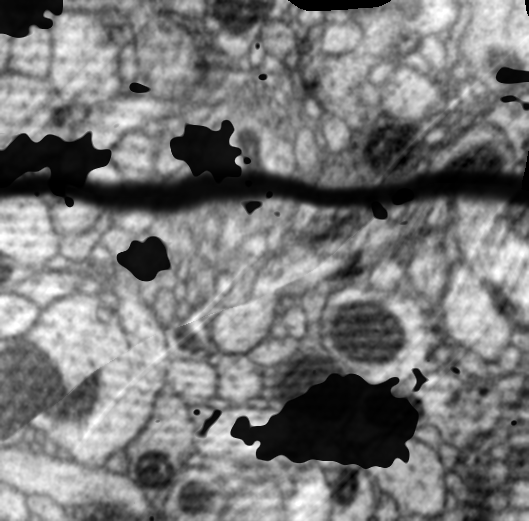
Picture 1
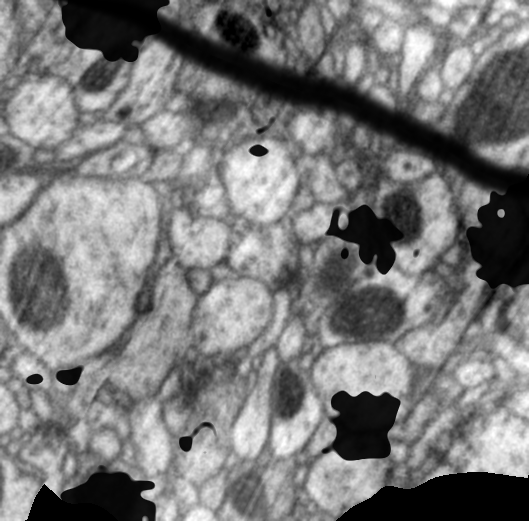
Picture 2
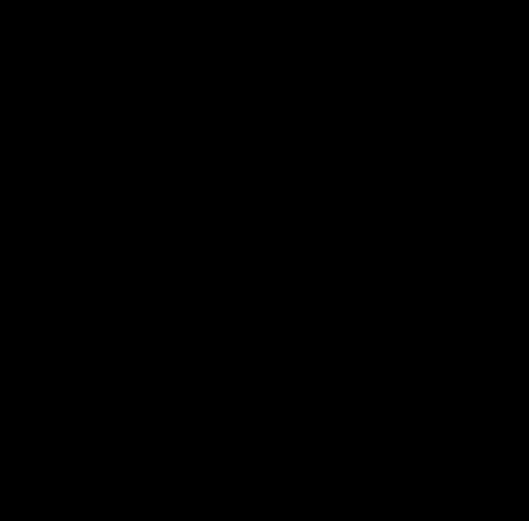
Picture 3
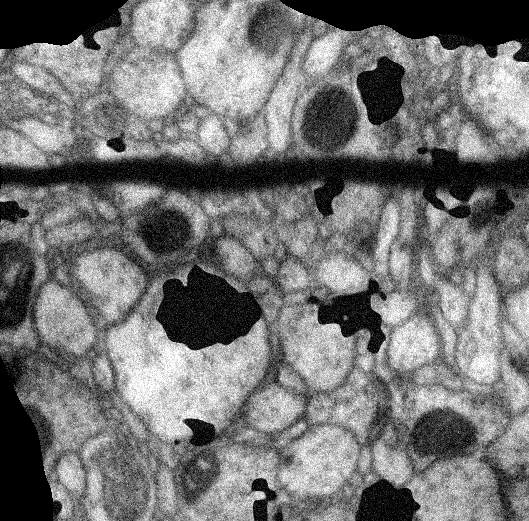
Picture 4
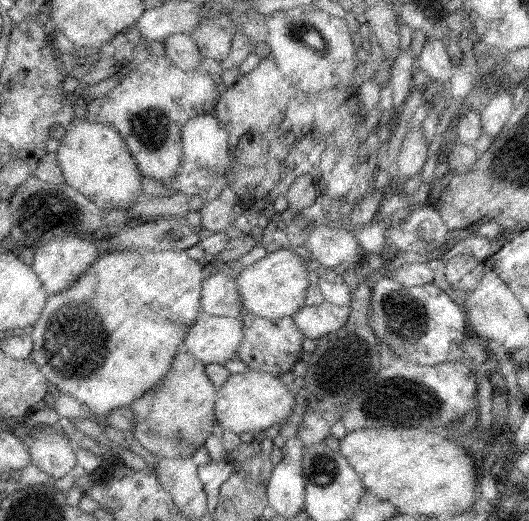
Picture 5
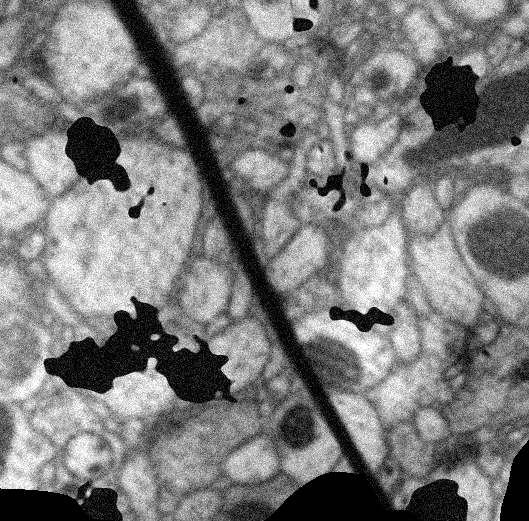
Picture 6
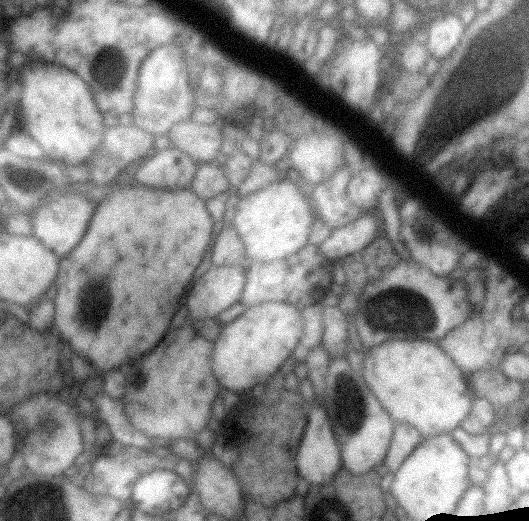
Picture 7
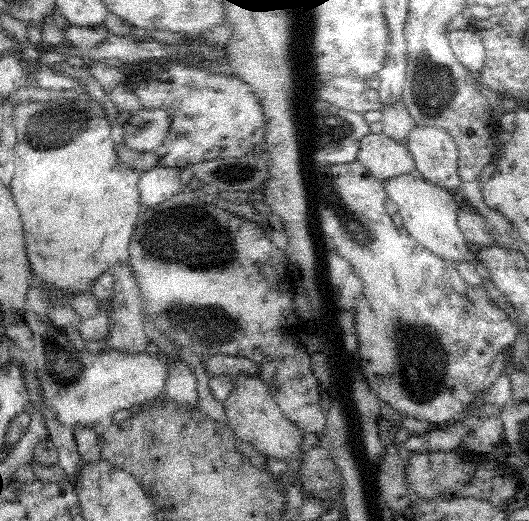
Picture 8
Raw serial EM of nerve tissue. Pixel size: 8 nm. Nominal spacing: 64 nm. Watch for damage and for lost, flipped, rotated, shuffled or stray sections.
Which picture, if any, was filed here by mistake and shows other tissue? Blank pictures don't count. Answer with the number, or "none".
8

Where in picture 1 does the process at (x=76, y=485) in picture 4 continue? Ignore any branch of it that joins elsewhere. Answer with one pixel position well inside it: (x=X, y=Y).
(x=10, y=504)

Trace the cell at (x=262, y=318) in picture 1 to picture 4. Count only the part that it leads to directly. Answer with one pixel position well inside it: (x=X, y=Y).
(x=318, y=341)

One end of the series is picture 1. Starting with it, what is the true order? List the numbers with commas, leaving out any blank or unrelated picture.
1, 5, 2, 7, 6, 4

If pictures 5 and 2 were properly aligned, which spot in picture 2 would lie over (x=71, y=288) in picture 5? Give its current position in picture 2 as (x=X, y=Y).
(x=26, y=223)

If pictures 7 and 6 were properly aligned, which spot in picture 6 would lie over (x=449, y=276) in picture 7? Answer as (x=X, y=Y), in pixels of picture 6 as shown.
(x=383, y=330)

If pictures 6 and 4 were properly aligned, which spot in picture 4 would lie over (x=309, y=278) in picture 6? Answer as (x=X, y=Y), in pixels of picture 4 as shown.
(x=424, y=362)

